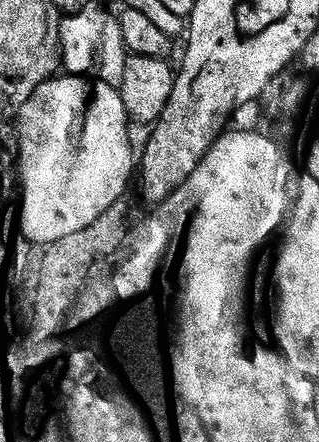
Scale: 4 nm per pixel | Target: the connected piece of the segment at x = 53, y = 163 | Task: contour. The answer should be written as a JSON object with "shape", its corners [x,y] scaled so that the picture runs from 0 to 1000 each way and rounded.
{"shape":[[[176,167],[103,204],[53,262],[72,425],[91,448],[91,475],[103,475],[107,523],[138,545],[219,545],[364,468],[411,407],[411,387],[429,380],[429,344],[411,337],[411,308],[398,301],[404,265],[370,197],[257,167]]]}

